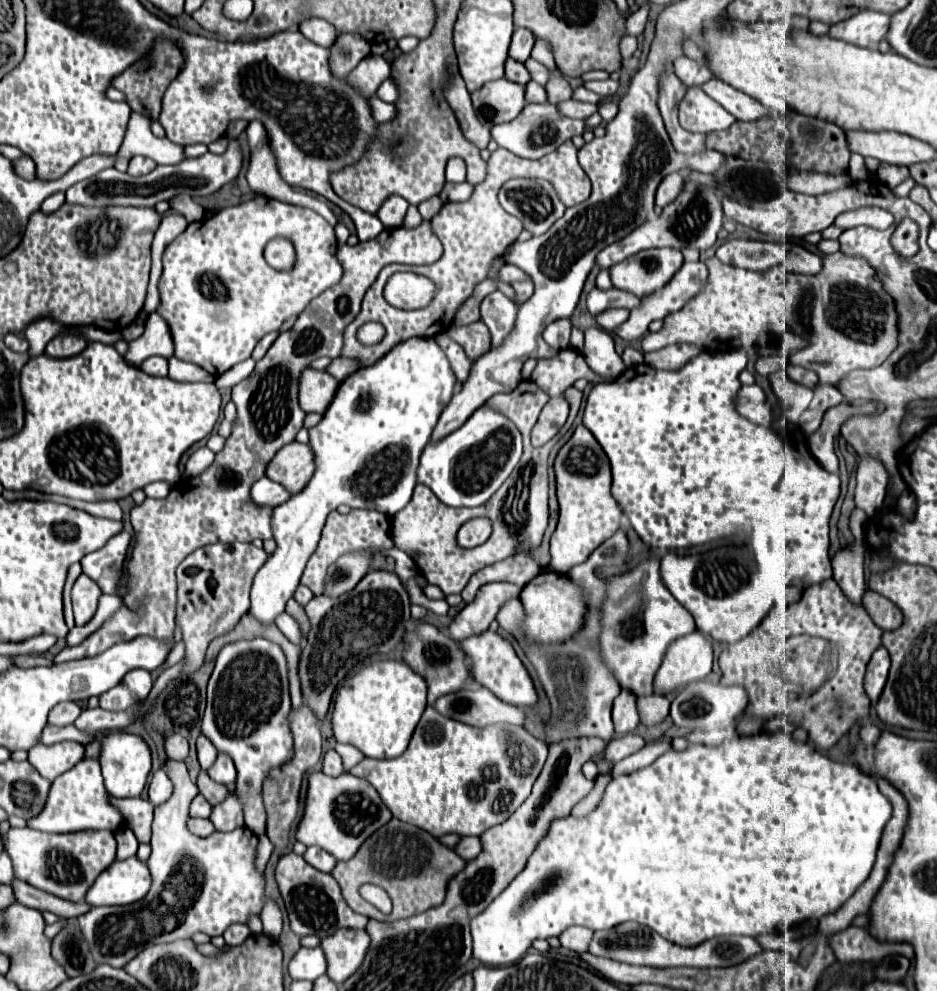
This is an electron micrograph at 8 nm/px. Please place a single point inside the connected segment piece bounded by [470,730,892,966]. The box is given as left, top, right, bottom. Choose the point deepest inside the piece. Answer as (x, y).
(761, 831)

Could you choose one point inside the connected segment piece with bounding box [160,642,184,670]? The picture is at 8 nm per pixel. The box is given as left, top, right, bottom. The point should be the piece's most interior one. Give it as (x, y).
(176, 654)

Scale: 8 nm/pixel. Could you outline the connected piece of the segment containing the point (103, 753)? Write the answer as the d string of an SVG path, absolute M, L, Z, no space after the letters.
M106 732L106 734L102 734L100 736L98 760L100 760L104 786L106 786L108 794L112 794L114 798L138 798L140 796L140 792L146 786L146 778L150 774L150 768L152 768L148 744L140 736L126 734L126 732Z

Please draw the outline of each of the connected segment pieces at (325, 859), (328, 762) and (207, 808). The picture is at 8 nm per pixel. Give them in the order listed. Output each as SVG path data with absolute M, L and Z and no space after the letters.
M308 846L302 858L320 872L330 872L336 866L336 858L330 856L328 852L324 852L322 848L316 848L316 846Z
M328 750L328 752L324 754L324 760L322 760L322 772L328 774L328 776L338 776L338 774L344 772L342 760L340 760L340 756L338 756L336 750Z
M196 796L190 804L190 816L198 816L198 818L208 818L212 812L212 806L204 800L204 796Z

